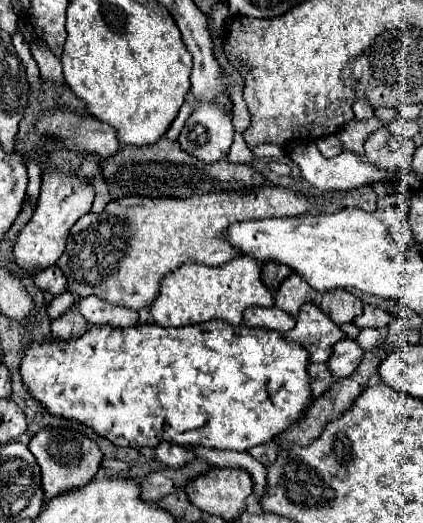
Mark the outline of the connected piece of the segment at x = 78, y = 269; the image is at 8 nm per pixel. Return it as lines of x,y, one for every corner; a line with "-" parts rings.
263,186
237,196
227,192
191,198
127,196
109,202
99,216
81,216
69,232
65,252
57,260
57,266
67,278
67,292
75,296
75,304
51,322
53,338
69,340
83,334
87,320
79,312
81,298
95,294
101,300
135,310
151,306
159,292
161,278
169,270
179,268
179,264
199,262
221,266
239,254
223,238
223,230
233,222
299,216
309,208
311,204
289,188

